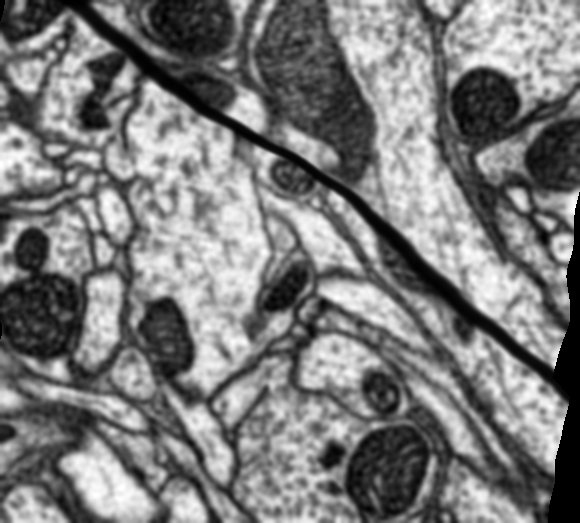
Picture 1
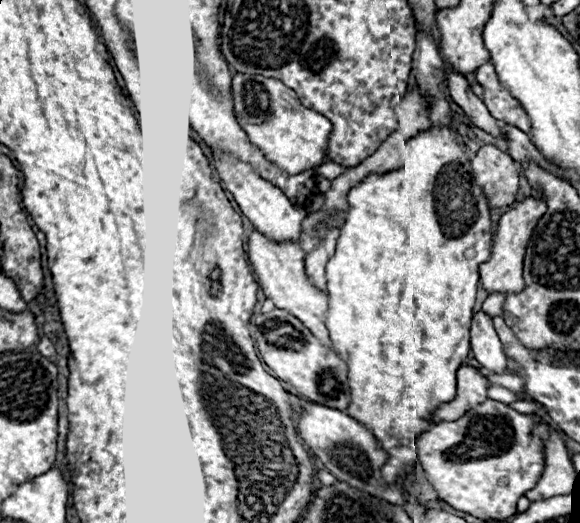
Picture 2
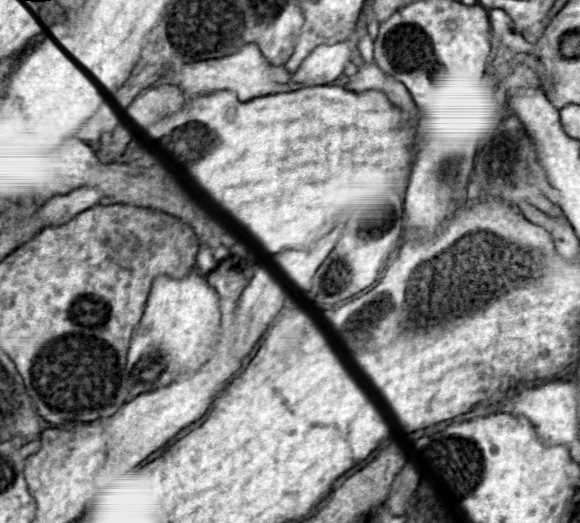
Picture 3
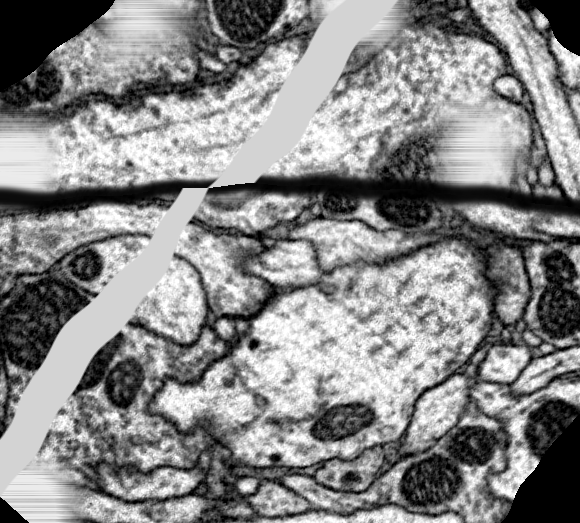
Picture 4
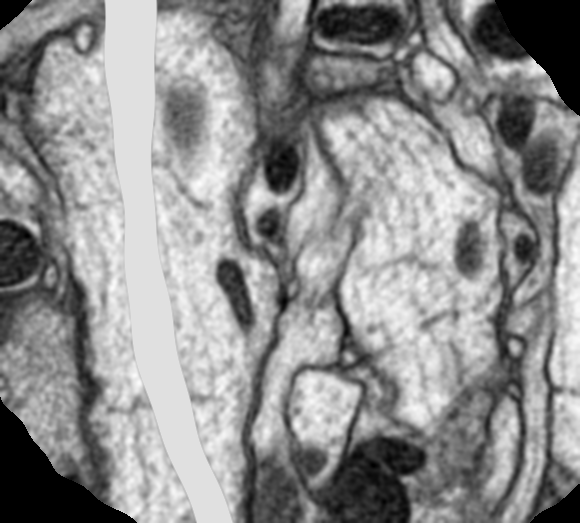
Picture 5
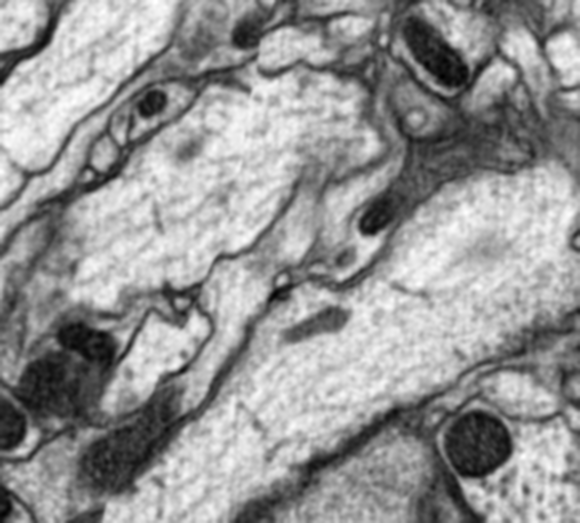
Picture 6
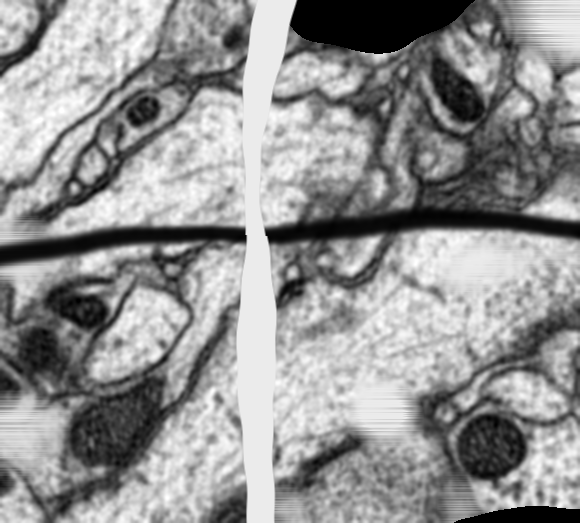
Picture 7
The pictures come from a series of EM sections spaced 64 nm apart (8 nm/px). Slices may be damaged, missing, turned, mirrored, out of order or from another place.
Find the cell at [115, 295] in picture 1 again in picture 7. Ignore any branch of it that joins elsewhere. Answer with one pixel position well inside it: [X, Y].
[333, 72]

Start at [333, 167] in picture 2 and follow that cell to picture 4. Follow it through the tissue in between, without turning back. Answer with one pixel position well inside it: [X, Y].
[226, 328]

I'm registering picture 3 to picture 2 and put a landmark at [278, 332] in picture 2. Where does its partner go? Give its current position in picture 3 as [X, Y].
[336, 278]

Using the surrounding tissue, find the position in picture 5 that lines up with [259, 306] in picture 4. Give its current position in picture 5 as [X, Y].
[340, 316]

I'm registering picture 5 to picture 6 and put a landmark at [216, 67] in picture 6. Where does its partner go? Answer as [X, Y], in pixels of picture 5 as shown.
[509, 176]

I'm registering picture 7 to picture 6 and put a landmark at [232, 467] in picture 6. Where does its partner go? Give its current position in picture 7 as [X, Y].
[213, 465]

